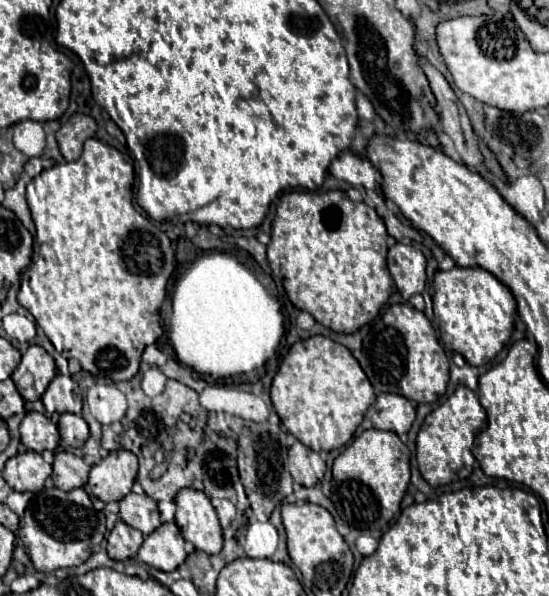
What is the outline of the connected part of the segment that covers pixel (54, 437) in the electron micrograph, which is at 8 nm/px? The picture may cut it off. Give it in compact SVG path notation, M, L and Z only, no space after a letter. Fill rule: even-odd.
M28 412L20 422L20 438L34 452L56 450L60 446L60 436L56 424L52 424L44 414Z

